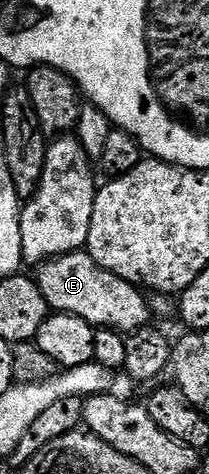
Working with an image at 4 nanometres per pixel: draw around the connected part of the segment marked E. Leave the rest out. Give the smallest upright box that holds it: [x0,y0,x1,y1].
[36,251,151,334]

